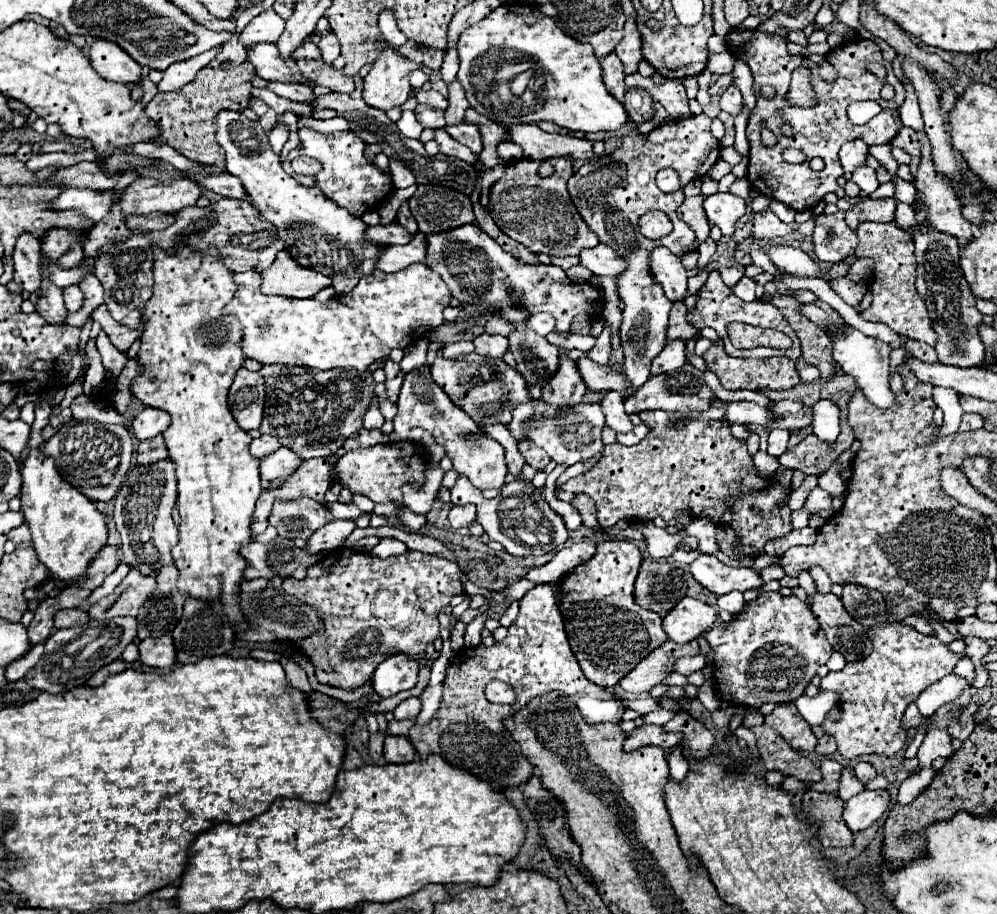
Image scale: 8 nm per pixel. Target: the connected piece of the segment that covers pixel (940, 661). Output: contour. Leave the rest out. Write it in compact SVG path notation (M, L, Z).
M880 624L878 628L870 628L870 638L874 648L868 658L846 664L840 672L830 672L820 684L820 688L832 690L840 696L840 720L824 720L822 728L836 738L838 752L846 760L862 754L898 754L906 744L906 732L900 728L900 722L908 704L916 702L926 686L952 674L958 660L966 656L954 654L936 636L924 636L904 624Z

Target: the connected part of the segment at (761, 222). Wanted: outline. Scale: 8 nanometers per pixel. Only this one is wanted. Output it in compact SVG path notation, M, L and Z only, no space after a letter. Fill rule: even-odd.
M766 208L764 212L756 212L754 214L754 240L776 240L780 236L790 234L796 228L796 224L784 224L770 208Z

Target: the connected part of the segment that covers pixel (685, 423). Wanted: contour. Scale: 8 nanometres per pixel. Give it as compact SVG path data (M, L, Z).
M662 410L638 412L638 416L650 430L640 444L604 446L604 456L592 470L588 470L578 478L568 480L562 486L562 490L584 492L596 502L596 518L600 526L612 528L620 520L638 522L638 520L654 520L660 516L666 524L674 524L682 532L684 526L674 520L674 514L680 510L684 514L690 514L692 518L702 518L716 526L720 524L732 526L732 530L738 536L738 546L734 546L734 552L738 556L752 556L752 558L764 554L764 544L768 540L784 536L792 530L792 512L788 508L790 490L780 486L776 476L766 478L756 472L752 456L746 450L746 440L734 438L730 434L730 424L726 420L680 420L676 412L662 412Z

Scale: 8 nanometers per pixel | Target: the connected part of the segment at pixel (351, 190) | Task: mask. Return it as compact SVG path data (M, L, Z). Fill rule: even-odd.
M310 128L298 130L302 146L292 150L284 162L286 172L292 174L290 162L296 156L310 156L316 158L322 164L322 170L314 176L314 184L322 188L322 192L334 200L338 206L346 208L354 216L362 216L366 210L378 210L382 202L392 194L392 178L386 170L380 170L370 160L364 158L364 142L354 132L332 132L332 134L320 134Z

